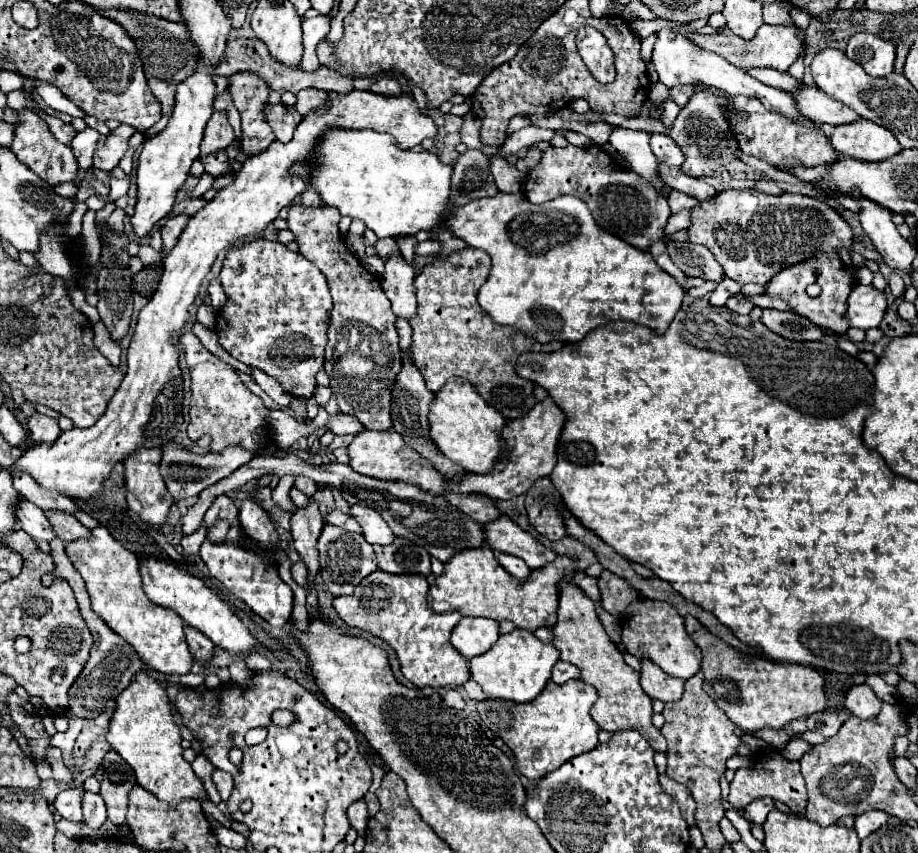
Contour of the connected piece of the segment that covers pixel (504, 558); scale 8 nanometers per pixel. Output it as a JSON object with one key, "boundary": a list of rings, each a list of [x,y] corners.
{"boundary":[[[496,553],[496,559],[498,559],[498,563],[500,563],[512,577],[516,577],[516,579],[526,579],[526,577],[530,575],[530,567],[528,567],[522,559],[518,559],[518,557],[514,557],[514,555]]]}

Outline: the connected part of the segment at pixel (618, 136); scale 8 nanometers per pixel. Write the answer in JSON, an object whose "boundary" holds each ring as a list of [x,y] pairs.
{"boundary":[[[614,127],[610,133],[610,143],[618,151],[618,155],[624,157],[640,177],[648,181],[656,181],[660,177],[658,159],[654,157],[648,139],[650,139],[650,133],[630,131],[622,127]]]}

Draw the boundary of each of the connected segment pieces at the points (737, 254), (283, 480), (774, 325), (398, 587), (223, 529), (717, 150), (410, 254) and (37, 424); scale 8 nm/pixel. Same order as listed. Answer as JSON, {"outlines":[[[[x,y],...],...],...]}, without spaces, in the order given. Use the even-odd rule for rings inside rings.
{"outlines":[[[[744,189],[720,191],[714,201],[696,205],[688,241],[708,247],[724,267],[726,277],[738,285],[766,285],[784,267],[814,257],[818,251],[838,253],[840,249],[852,249],[852,229],[832,207],[818,199],[790,193],[774,197],[756,189]]],[[[284,475],[280,477],[280,483],[278,487],[272,491],[272,497],[274,497],[274,503],[286,511],[294,511],[296,505],[290,501],[290,489],[294,485],[294,475]]],[[[764,309],[762,311],[762,323],[786,337],[786,339],[798,339],[798,341],[820,341],[824,337],[822,329],[816,327],[812,321],[808,321],[802,315],[796,313],[786,313],[786,311],[776,311],[776,309]]],[[[374,571],[370,577],[354,589],[348,597],[336,597],[334,609],[342,617],[342,621],[350,627],[364,629],[380,639],[384,639],[398,655],[398,661],[402,665],[402,673],[408,681],[412,681],[416,687],[460,687],[470,679],[468,661],[450,645],[450,631],[456,627],[456,623],[462,619],[460,613],[434,613],[428,609],[426,603],[428,583],[422,575],[390,575],[384,571]]],[[[216,521],[216,523],[208,529],[208,535],[206,535],[206,537],[208,537],[210,541],[224,541],[228,529],[230,529],[230,527],[228,527],[224,521]]],[[[694,85],[696,95],[688,101],[684,109],[680,109],[674,125],[670,129],[662,127],[662,133],[670,135],[678,147],[684,151],[686,161],[682,165],[682,171],[692,175],[692,177],[702,177],[702,175],[712,175],[716,169],[724,167],[726,163],[738,161],[734,153],[738,151],[738,143],[730,131],[730,123],[726,121],[726,97],[716,97],[708,93],[702,85]]],[[[400,237],[398,239],[398,247],[410,265],[414,265],[414,247],[416,245],[418,245],[416,237]]],[[[34,413],[28,419],[28,429],[30,429],[32,439],[36,443],[52,443],[62,433],[60,427],[58,427],[58,421],[56,419],[50,419],[50,417],[42,415],[42,413]]]]}

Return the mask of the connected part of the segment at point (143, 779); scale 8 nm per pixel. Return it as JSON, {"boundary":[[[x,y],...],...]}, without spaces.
{"boundary":[[[140,669],[130,685],[120,693],[110,717],[106,741],[122,759],[128,761],[128,765],[132,765],[138,785],[154,793],[158,799],[176,805],[182,799],[202,799],[206,795],[202,781],[182,757],[180,727],[174,723],[166,689],[144,669]]]}

